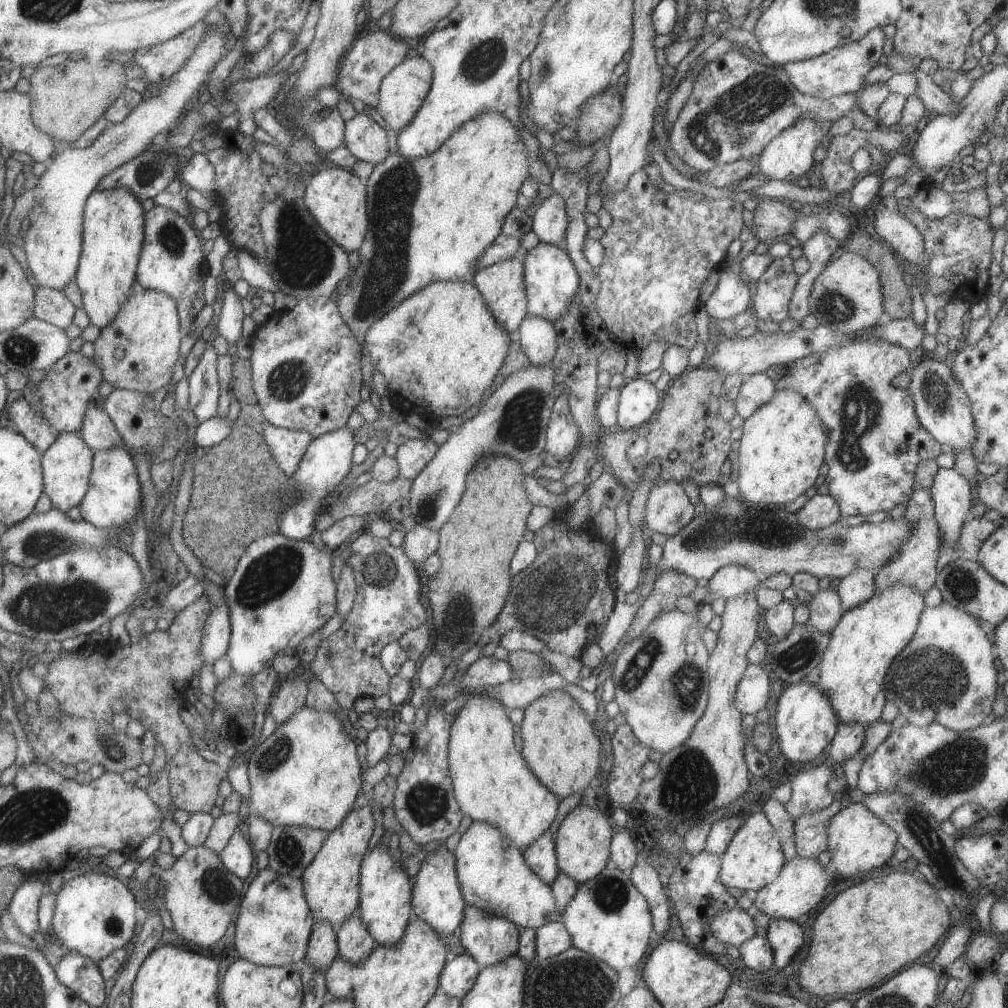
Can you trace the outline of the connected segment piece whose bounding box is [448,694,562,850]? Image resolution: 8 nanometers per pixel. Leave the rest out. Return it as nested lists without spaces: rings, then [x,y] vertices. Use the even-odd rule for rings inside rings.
[[[482,694],[470,696],[456,712],[451,725],[448,761],[455,798],[463,815],[472,821],[485,821],[496,826],[505,837],[510,838],[511,843],[524,850],[552,826],[562,800],[546,789],[530,771],[514,745],[514,725],[508,716],[508,709],[500,700]]]

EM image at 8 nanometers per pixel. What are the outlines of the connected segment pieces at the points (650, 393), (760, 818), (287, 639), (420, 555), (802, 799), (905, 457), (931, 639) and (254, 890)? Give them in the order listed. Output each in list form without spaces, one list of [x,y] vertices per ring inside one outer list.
[[[644,377],[628,380],[620,390],[617,425],[630,429],[647,422],[660,406],[660,392]]]
[[[758,812],[748,818],[748,821],[736,832],[721,857],[720,881],[726,887],[755,894],[778,878],[786,862],[777,831],[763,812]]]
[[[276,531],[271,532],[271,534],[264,533],[261,538],[255,539],[249,544],[236,566],[234,575],[224,587],[225,601],[230,610],[231,640],[227,655],[230,663],[232,664],[232,673],[241,677],[252,679],[264,668],[270,666],[270,664],[272,665],[272,662],[278,653],[283,652],[286,648],[294,649],[296,651],[296,648],[300,646],[305,638],[312,636],[312,634],[322,628],[328,620],[337,613],[338,590],[337,584],[332,576],[331,560],[330,551],[327,550],[322,552],[320,548],[315,546],[315,539],[298,541],[287,538]]]
[[[416,525],[405,532],[403,550],[406,557],[413,563],[414,569],[423,569],[428,557],[437,553],[439,532]]]
[[[827,761],[796,774],[796,778],[790,780],[793,796],[785,805],[790,817],[795,820],[830,806],[836,799],[828,787],[834,776],[835,772]]]
[[[865,329],[863,333],[858,334],[856,342],[850,342],[846,346],[838,346],[838,348],[831,348],[830,350],[819,352],[819,354],[811,355],[796,360],[793,364],[787,367],[782,378],[775,382],[775,390],[794,390],[795,393],[800,394],[806,402],[816,410],[816,414],[822,422],[822,428],[826,432],[826,447],[825,447],[825,462],[828,463],[828,476],[826,476],[826,484],[829,487],[829,494],[838,502],[840,506],[841,517],[850,517],[853,515],[862,514],[870,516],[877,510],[891,511],[898,504],[907,504],[908,500],[914,492],[915,486],[915,468],[920,461],[928,459],[936,459],[937,456],[945,449],[942,445],[920,424],[915,413],[915,404],[910,394],[909,389],[898,389],[892,385],[893,379],[901,372],[908,372],[912,368],[910,361],[910,354],[908,349],[903,346],[892,344],[891,342],[879,339],[872,331]]]
[[[946,601],[934,607],[926,606],[911,642],[908,642],[908,646],[902,652],[898,652],[898,656],[888,668],[888,674],[884,678],[886,700],[892,701],[907,723],[915,726],[926,727],[936,721],[954,731],[976,729],[993,718],[992,705],[998,694],[994,649],[995,645],[990,642],[978,618],[972,614],[956,610],[956,606],[950,606]]]
[[[265,868],[248,886],[236,922],[238,957],[266,967],[299,966],[307,954],[314,928],[313,916],[304,895],[303,884],[294,876],[282,876]]]

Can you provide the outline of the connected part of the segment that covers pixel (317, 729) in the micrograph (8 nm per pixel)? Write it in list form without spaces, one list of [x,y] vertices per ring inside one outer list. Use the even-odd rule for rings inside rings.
[[[308,706],[298,708],[254,750],[247,765],[251,814],[264,818],[273,827],[308,826],[330,833],[363,800],[362,766],[358,759],[357,745],[336,713],[319,712]]]

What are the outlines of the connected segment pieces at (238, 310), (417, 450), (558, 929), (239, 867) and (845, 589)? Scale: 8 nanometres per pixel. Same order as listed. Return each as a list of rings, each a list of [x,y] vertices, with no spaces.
[[[230,289],[224,292],[224,300],[221,302],[222,312],[220,312],[216,330],[228,343],[236,345],[243,336],[245,318],[241,299],[233,289]]]
[[[430,437],[424,440],[406,440],[400,444],[395,455],[399,465],[399,475],[414,481],[414,478],[426,468],[426,464],[436,456],[438,448],[438,444]]]
[[[555,921],[535,930],[536,955],[543,960],[573,947],[573,941],[561,921]]]
[[[238,829],[219,856],[224,867],[237,878],[247,878],[252,872],[252,864],[254,864],[252,846]]]
[[[857,567],[848,576],[840,579],[837,592],[841,597],[842,611],[850,611],[870,601],[876,593],[875,576],[868,570]]]

